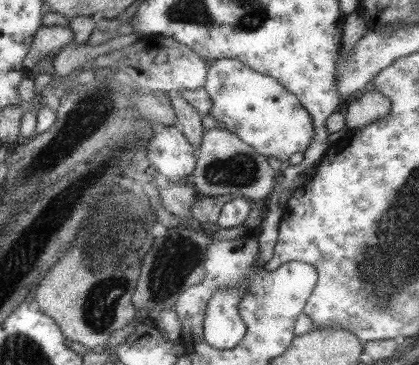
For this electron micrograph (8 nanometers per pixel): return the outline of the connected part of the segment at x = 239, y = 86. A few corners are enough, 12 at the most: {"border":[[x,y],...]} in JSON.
{"border":[[233,58],[202,88],[209,115],[283,164],[313,142],[296,95]]}

